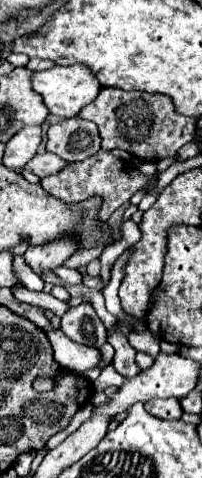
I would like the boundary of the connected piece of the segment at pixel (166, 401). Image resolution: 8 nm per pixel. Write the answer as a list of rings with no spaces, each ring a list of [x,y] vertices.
[[[157,398],[157,400],[149,400],[145,404],[147,412],[153,414],[155,418],[161,418],[161,420],[177,420],[181,418],[183,410],[181,410],[181,404],[177,398]]]

